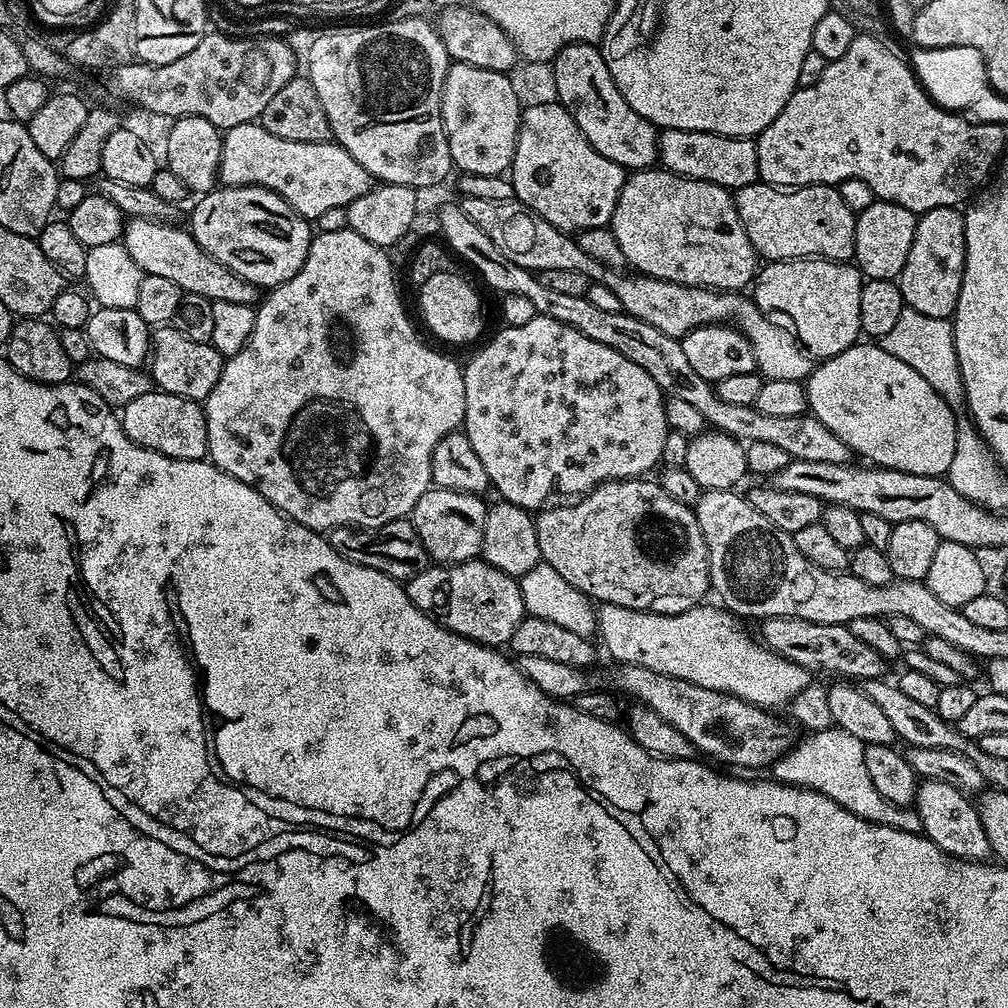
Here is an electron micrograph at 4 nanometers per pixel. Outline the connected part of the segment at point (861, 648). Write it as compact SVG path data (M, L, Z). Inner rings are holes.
M769 616L761 624L760 636L767 647L809 670L825 668L828 672L841 672L844 678L876 678L886 665L878 650L856 638L846 624L810 622L797 616Z

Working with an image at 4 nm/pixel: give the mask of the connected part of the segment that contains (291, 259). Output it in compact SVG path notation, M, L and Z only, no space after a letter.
M220 186L197 200L200 201L192 208L190 225L193 238L202 250L237 272L243 280L270 290L289 280L302 266L313 229L308 229L309 221L297 214L277 192L255 186Z

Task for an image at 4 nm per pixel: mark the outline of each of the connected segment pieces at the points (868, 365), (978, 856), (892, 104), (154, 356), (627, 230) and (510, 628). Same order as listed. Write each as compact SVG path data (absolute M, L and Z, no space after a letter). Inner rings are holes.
M865 342L854 343L846 350L839 352L836 356L821 359L819 363L813 367L812 371L808 373L806 377L806 391L811 415L815 416L818 422L822 422L822 426L826 426L831 430L831 432L843 442L845 449L852 451L853 448L858 455L865 456L865 458L868 459L865 461L871 462L873 465L882 468L902 470L910 474L926 474L927 476L943 477L950 466L950 458L954 458L956 413L950 410L950 406L940 397L938 390L934 390L934 386L930 386L930 382L926 382L926 378L922 378L922 374L918 374L918 370L913 370L911 366L906 366L906 362L902 362L902 358L894 358L894 354L890 354L885 348L880 347L879 343L864 343Z
M924 778L919 781L916 790L914 809L921 816L923 835L933 840L940 849L965 860L984 862L989 859L992 847L982 826L979 807L964 796L967 795L954 784Z
M857 34L842 58L825 63L818 82L797 87L778 118L755 137L759 179L791 190L806 184L839 186L846 178L862 178L876 199L906 206L917 214L959 205L975 184L983 185L989 179L988 171L1004 148L1005 125L976 124L940 107L925 92L905 57L864 35L868 34Z
M160 326L150 336L150 380L159 391L203 401L224 368L225 357L211 343L199 344L175 326Z
M656 166L633 171L625 179L624 188L620 191L610 229L627 263L636 267L633 269L637 273L659 280L686 284L700 290L744 290L747 284L749 287L753 283L758 271L758 253L742 226L733 193L714 182L692 180L689 176L679 176L677 172L661 170Z
M480 558L462 560L459 564L437 563L432 567L436 568L421 567L419 569L421 572L406 584L408 597L422 611L431 614L452 632L457 632L460 636L468 636L480 644L504 646L500 644L507 645L511 641L514 630L526 616L517 577L506 575L502 570L495 568L493 564L486 564Z

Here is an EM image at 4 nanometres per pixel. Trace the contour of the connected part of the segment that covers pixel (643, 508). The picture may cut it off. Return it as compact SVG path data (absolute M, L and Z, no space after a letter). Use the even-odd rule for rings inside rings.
M629 478L627 480L605 480L603 484L597 484L585 500L577 504L564 504L553 512L541 511L535 517L536 533L538 534L538 546L542 560L558 570L559 574L569 580L580 592L587 593L595 601L607 604L617 604L627 608L637 608L643 612L685 612L686 609L699 605L705 599L704 591L709 591L708 578L708 551L706 550L706 538L702 538L702 530L696 521L696 513L689 505L678 502L666 494L666 490L659 483L648 481L648 478Z

